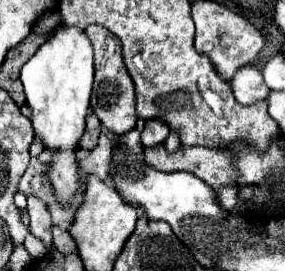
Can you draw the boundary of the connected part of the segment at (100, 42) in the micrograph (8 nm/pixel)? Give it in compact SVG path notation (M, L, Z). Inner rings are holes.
M97 24L87 26L85 32L95 48L95 84L91 92L91 110L97 114L97 118L109 132L123 136L131 128L135 128L137 114L135 114L135 90L131 76L127 74L127 68L123 64L119 38L115 38L107 28L101 28Z

